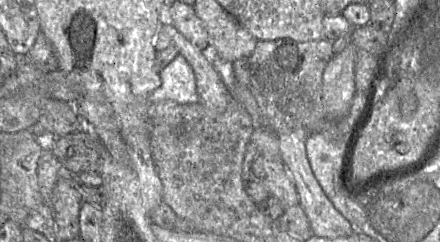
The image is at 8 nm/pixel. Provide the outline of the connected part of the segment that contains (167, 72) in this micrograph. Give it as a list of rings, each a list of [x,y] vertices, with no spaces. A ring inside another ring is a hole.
[[[178,54],[159,74],[161,85],[148,96],[151,105],[164,100],[175,101],[178,104],[198,102],[193,69],[181,54]]]

